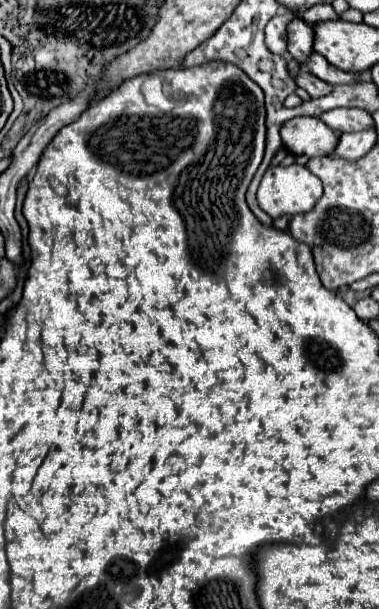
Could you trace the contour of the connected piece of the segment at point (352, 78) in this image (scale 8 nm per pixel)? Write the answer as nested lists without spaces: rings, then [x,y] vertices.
[[[312,50],[312,54],[306,58],[306,68],[308,68],[314,76],[322,78],[322,80],[328,82],[328,84],[358,82],[358,80],[360,80],[360,76],[356,76],[356,74],[344,74],[342,70],[336,70],[336,68],[334,68],[332,64],[328,64],[328,60],[326,60],[322,54],[318,54],[316,50]]]

